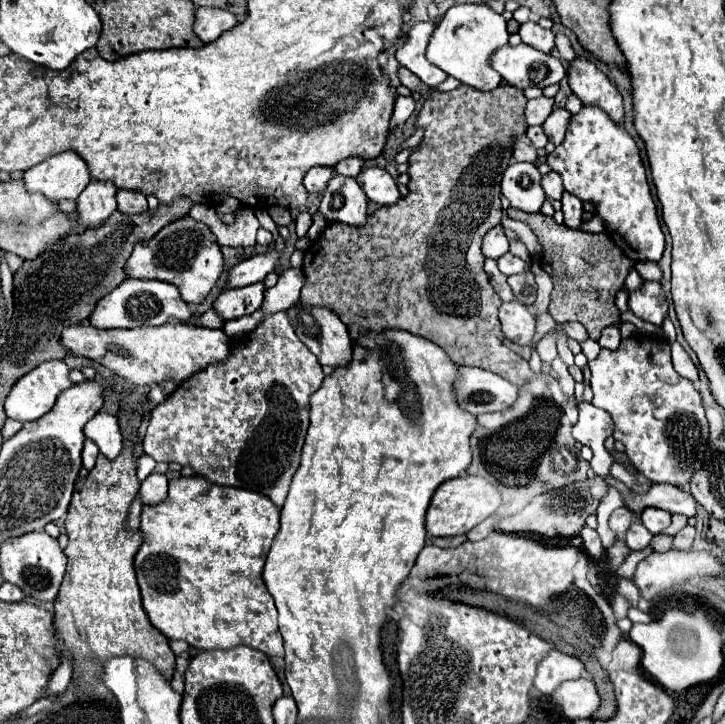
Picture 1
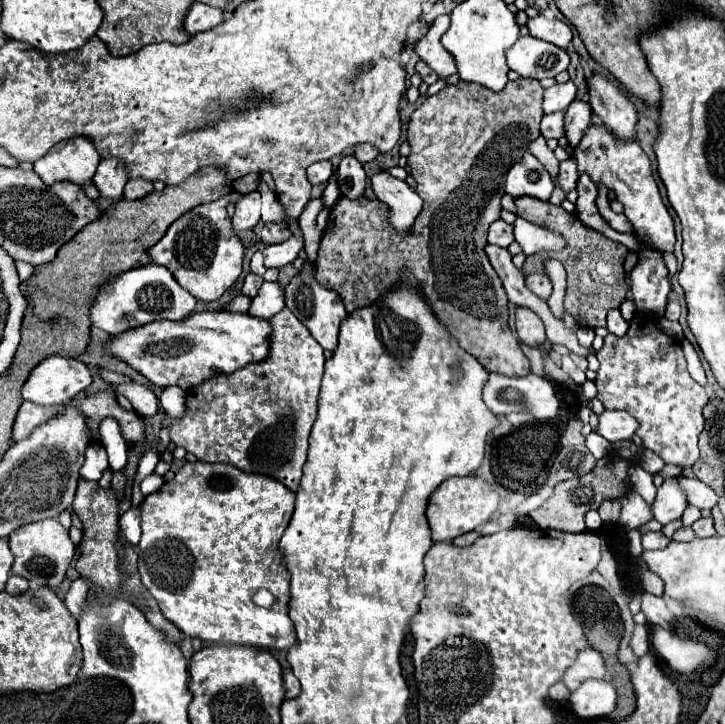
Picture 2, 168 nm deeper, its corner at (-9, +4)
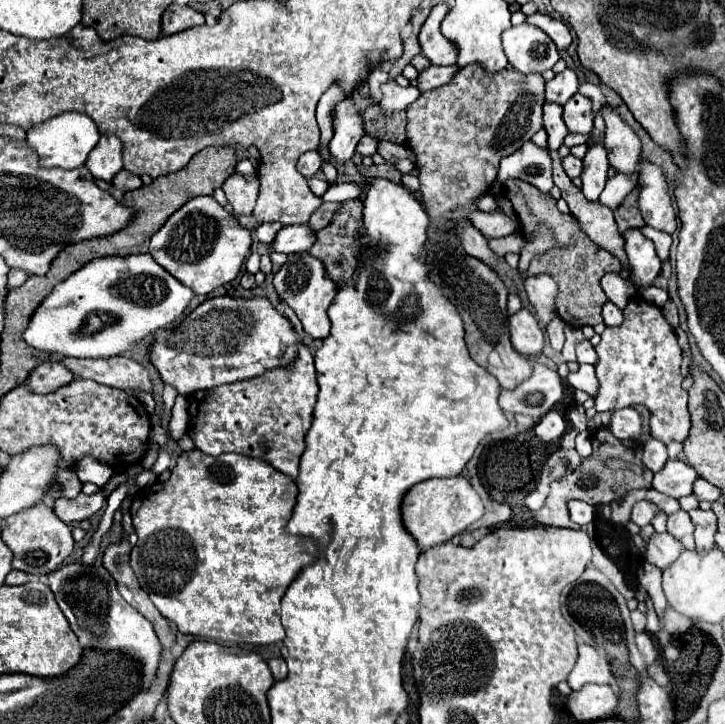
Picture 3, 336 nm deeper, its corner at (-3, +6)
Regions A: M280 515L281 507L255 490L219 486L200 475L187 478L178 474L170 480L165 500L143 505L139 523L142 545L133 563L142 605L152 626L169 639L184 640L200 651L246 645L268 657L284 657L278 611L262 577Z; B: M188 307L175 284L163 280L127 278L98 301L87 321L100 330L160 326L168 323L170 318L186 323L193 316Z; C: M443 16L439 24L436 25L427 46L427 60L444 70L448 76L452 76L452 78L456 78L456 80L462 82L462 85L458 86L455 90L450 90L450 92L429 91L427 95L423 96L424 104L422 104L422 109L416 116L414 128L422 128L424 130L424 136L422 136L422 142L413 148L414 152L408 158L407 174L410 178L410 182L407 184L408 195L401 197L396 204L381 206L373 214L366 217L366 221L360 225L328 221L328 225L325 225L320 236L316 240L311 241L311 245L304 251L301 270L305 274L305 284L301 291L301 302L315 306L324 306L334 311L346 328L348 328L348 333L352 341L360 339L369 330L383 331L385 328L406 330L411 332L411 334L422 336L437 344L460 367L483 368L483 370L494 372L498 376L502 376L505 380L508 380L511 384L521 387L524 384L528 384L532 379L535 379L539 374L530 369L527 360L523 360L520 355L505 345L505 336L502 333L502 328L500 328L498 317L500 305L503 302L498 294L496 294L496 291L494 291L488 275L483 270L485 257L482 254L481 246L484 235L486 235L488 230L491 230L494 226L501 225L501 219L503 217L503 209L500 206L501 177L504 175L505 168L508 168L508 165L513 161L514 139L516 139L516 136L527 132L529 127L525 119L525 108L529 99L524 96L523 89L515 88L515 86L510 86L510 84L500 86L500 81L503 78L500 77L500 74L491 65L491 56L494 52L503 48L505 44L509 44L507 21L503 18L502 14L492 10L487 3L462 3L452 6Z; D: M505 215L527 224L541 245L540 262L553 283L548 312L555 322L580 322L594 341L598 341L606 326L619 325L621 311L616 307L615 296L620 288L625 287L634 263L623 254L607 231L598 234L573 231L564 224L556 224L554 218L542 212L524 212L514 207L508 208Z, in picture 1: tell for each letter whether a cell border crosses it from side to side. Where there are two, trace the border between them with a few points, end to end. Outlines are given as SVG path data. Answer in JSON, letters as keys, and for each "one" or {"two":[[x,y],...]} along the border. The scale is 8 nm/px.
{"A":"one","B":"one","C":{"two":[[462,85],[466,84],[482,91],[490,91],[499,86]]},"D":"one"}

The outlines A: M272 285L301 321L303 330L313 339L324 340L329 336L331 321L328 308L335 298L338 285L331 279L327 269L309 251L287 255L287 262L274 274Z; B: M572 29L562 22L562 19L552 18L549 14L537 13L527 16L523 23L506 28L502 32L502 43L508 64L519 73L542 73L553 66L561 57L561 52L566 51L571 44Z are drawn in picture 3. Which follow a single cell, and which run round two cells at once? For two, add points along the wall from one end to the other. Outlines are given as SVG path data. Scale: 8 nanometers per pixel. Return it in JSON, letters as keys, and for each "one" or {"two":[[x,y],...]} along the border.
{"A":"one","B":{"two":[[526,21],[537,25],[552,40],[560,52]]}}

